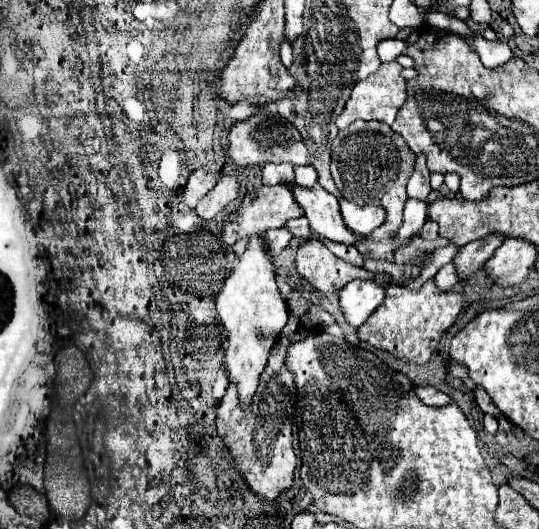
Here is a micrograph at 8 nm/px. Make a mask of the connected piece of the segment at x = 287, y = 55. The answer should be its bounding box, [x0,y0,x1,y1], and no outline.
[279,38,294,68]

